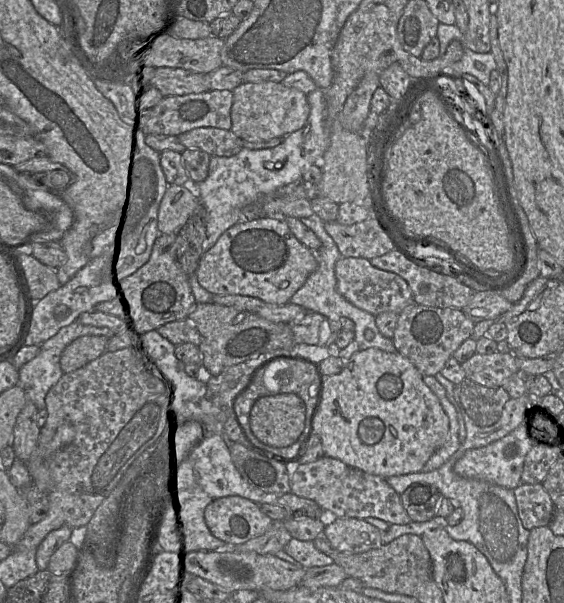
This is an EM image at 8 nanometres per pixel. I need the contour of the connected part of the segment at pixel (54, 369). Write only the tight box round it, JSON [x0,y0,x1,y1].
[18,321,118,411]

